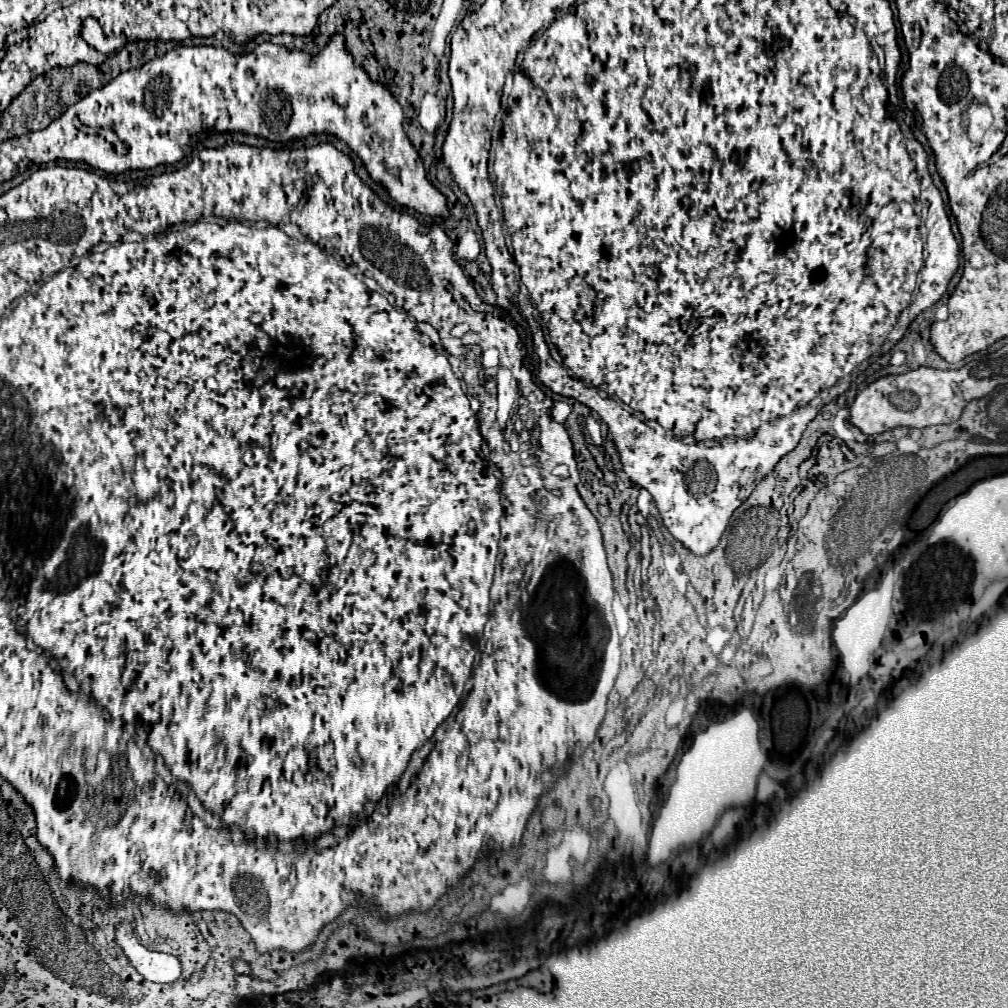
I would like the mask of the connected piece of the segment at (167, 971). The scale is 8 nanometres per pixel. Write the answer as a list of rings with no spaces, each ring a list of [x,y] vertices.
[[[120,925],[116,929],[116,943],[122,947],[130,963],[142,973],[144,979],[154,983],[172,983],[182,973],[182,963],[172,953],[158,953],[150,951],[144,945],[134,941],[134,935]]]

